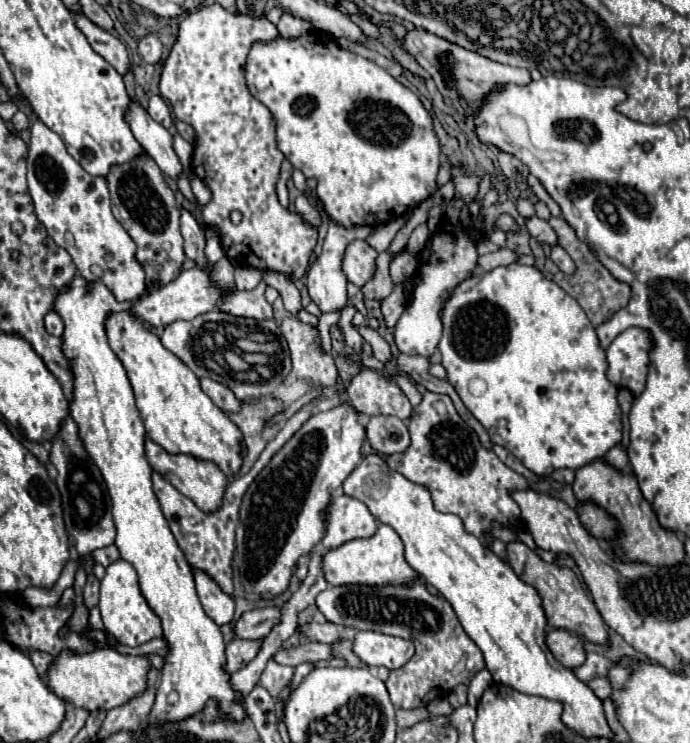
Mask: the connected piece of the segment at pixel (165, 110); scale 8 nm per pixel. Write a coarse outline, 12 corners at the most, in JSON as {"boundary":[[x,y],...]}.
{"boundary":[[152,96],[148,114],[162,126],[172,126],[172,114],[162,96]]}

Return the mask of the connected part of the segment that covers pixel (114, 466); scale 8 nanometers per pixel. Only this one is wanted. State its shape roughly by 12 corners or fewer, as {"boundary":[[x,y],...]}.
{"boundary":[[58,292],[70,414],[116,546],[170,646],[148,724],[244,708],[222,634],[152,490],[144,424],[104,330],[116,302]]}

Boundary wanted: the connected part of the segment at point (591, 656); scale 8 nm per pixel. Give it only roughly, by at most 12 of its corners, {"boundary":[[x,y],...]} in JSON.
{"boundary":[[588,652],[584,664],[572,668],[580,680],[606,674],[612,660]]}

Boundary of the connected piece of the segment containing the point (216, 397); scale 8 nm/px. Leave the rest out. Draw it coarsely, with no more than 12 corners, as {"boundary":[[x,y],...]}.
{"boundary":[[202,378],[202,390],[222,412],[240,410],[230,388]]}

